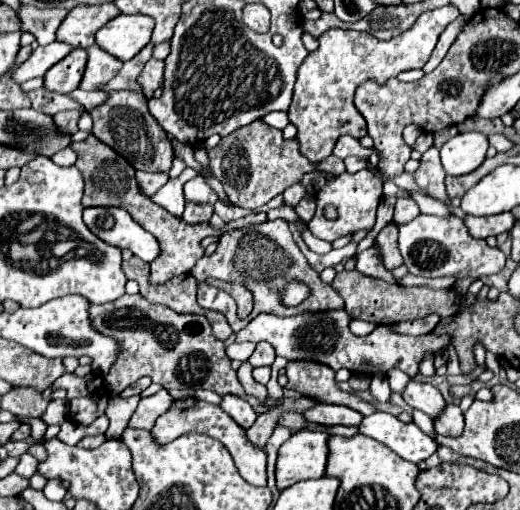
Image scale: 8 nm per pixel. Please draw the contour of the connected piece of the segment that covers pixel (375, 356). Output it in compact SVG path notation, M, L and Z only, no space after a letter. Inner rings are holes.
M343 308L327 312L303 312L289 318L259 314L241 332L237 332L237 342L269 342L277 356L283 356L285 360L319 362L333 368L335 372L347 368L353 374L375 374L379 370L387 372L391 368L399 368L411 378L419 372L419 362L427 352L435 354L435 350L439 352L449 344L447 336L405 336L397 334L391 326L377 326L369 336L359 338L351 334L349 322L351 316Z

